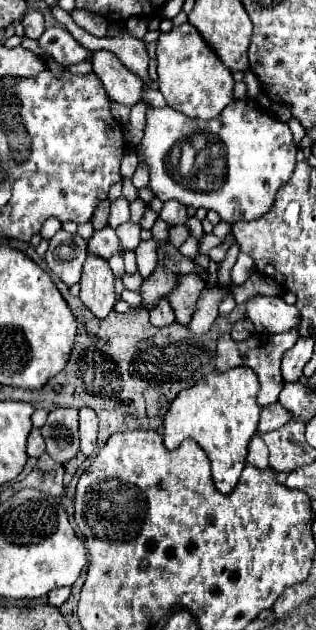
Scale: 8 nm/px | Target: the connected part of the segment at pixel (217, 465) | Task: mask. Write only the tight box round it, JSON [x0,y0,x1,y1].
[164,368,260,494]

